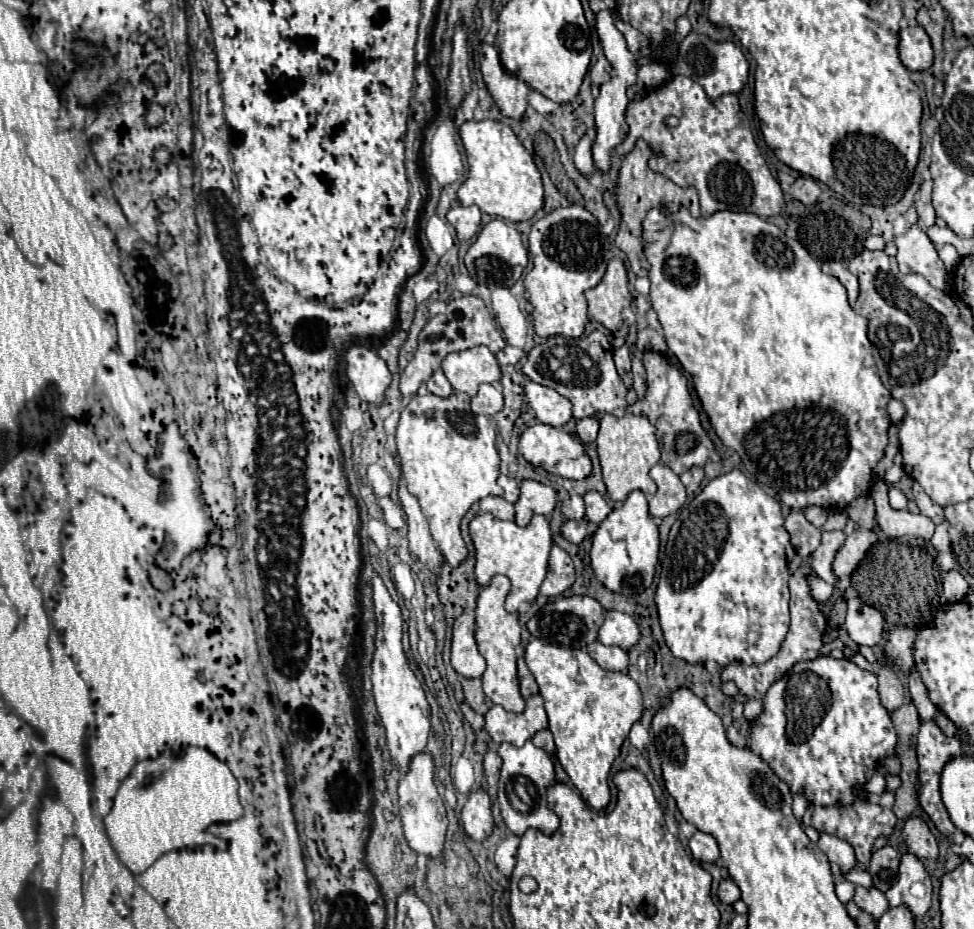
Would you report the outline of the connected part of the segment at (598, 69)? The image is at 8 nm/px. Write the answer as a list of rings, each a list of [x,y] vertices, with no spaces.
[[[599,57],[597,61],[595,61],[595,65],[591,67],[591,71],[589,71],[589,77],[591,77],[591,85],[601,85],[603,81],[607,81],[609,79],[609,61],[605,59],[605,57]]]

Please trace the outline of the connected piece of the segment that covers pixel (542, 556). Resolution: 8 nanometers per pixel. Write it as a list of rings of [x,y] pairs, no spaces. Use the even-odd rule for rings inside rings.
[[[489,513],[477,515],[469,523],[469,535],[475,547],[475,579],[479,585],[487,585],[493,575],[501,573],[511,581],[511,593],[507,595],[505,609],[517,613],[523,601],[535,601],[539,587],[547,573],[547,559],[551,551],[551,529],[545,515],[535,515],[527,527],[519,527],[515,521],[503,521]]]

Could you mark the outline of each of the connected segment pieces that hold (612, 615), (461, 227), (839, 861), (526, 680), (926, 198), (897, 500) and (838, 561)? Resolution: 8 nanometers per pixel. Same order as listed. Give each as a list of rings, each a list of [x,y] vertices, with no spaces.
[[[605,611],[605,621],[599,627],[597,641],[603,645],[617,645],[621,649],[631,649],[639,641],[637,623],[621,611]]]
[[[453,203],[447,211],[447,221],[455,227],[459,239],[471,239],[479,231],[481,211],[477,205],[463,207],[461,203]]]
[[[821,833],[817,845],[829,857],[831,871],[837,879],[841,879],[841,875],[849,873],[855,867],[855,863],[857,863],[855,853],[853,853],[853,847],[847,841],[843,841],[835,835],[829,835],[829,833]]]
[[[517,647],[517,671],[519,671],[519,687],[521,687],[521,695],[523,699],[531,697],[531,695],[537,695],[539,693],[539,687],[535,683],[535,677],[533,673],[527,669],[525,665],[525,659],[523,659],[523,647]]]
[[[923,181],[919,193],[917,193],[917,215],[923,223],[923,227],[933,227],[935,225],[935,209],[931,205],[931,191],[933,191],[933,181]]]
[[[897,487],[889,489],[889,505],[893,509],[905,509],[907,507],[907,497],[903,495],[903,491],[899,491]]]
[[[855,529],[853,535],[845,539],[845,545],[837,553],[833,561],[833,575],[837,579],[851,577],[851,573],[857,569],[859,561],[865,557],[865,553],[871,549],[871,545],[877,541],[875,531],[869,529]]]

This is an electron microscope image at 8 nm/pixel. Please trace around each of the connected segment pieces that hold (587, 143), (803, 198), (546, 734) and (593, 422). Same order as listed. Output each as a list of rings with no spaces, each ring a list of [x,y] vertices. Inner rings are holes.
[[[585,133],[579,143],[577,143],[577,159],[575,159],[575,165],[577,169],[585,175],[585,177],[591,177],[591,171],[593,171],[593,157],[591,157],[591,145],[593,145],[593,139]]]
[[[799,177],[793,185],[789,185],[789,195],[793,199],[801,201],[803,205],[811,205],[811,203],[815,203],[819,199],[821,189],[815,183],[815,179],[811,179],[811,177]]]
[[[543,729],[543,731],[539,731],[539,733],[535,733],[533,735],[533,739],[531,739],[539,749],[543,749],[543,751],[547,751],[549,755],[553,755],[555,753],[555,743],[553,743],[553,735],[551,735],[551,731],[549,729]]]
[[[585,417],[577,421],[577,437],[583,443],[593,443],[597,439],[597,431],[599,431],[599,421],[595,417]]]

